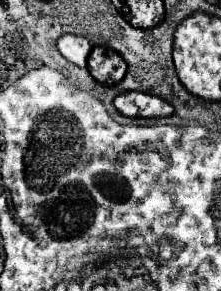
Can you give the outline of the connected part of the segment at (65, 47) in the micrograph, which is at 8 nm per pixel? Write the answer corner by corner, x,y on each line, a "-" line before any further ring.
63,35
57,39
59,53
77,67
87,67
87,57
91,55
91,43
81,35

